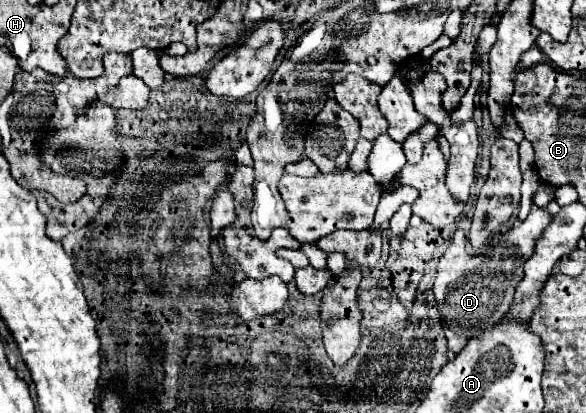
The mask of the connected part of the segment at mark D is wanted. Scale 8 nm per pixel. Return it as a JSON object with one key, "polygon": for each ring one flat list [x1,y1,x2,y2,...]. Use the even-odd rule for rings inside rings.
{"polygon":[[532,208,524,222,514,222,504,234,496,236,496,254,468,254,466,236,462,230,454,232,452,244,438,262,438,274,434,282,434,296,442,316,442,326,448,340,448,350,460,352,468,338,498,324,514,296,514,288,522,280,524,262,532,256,534,244,542,230,550,224,550,214,544,208]]}

